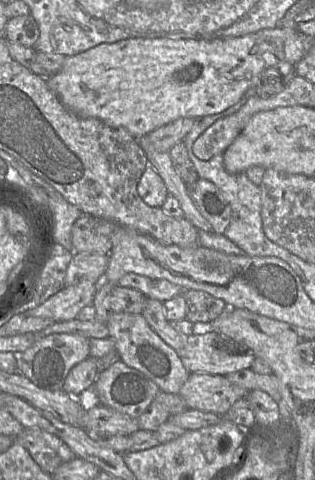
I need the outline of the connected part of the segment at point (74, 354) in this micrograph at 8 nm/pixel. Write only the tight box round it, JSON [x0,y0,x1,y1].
[18,333,90,390]

